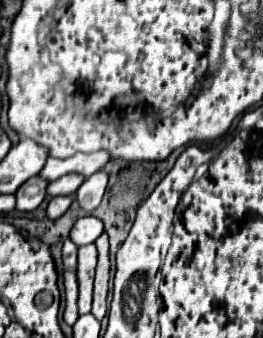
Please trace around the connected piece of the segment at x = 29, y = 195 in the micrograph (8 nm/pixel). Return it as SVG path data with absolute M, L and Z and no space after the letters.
M40 175L28 179L20 189L18 189L18 211L34 211L44 199L46 199L46 187L48 181Z

